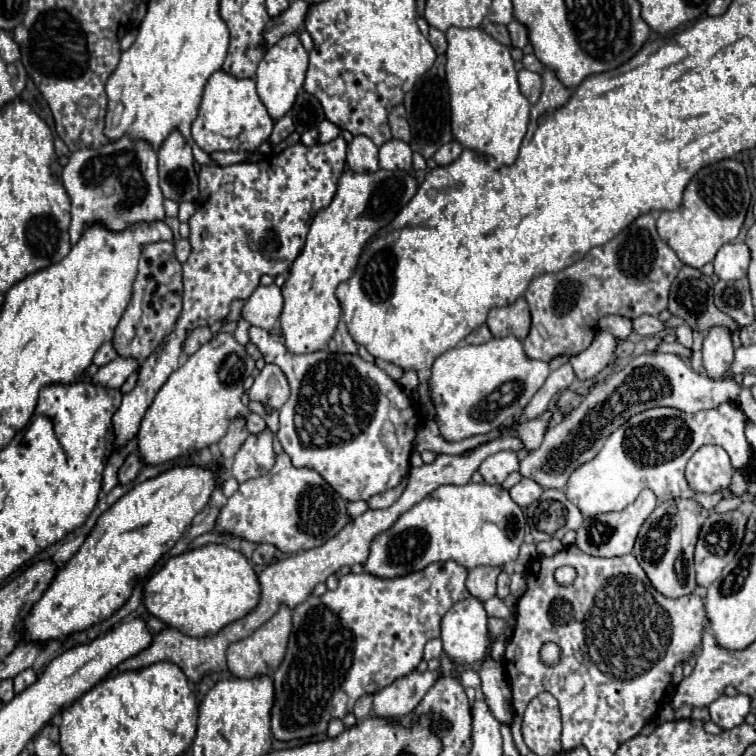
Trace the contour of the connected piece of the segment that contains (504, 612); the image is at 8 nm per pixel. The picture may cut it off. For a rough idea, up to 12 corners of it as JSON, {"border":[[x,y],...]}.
{"border":[[498,596],[486,600],[488,616],[498,616],[508,622],[506,634],[512,632],[514,616]]}

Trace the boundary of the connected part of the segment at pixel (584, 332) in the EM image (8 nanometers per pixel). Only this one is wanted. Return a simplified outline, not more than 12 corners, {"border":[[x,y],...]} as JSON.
{"border":[[652,212],[536,276],[530,360],[588,348],[606,314],[658,316],[682,262]]}

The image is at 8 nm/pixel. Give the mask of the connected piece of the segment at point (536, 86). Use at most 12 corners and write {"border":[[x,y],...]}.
{"border":[[524,68],[518,72],[520,92],[536,104],[542,76]]}

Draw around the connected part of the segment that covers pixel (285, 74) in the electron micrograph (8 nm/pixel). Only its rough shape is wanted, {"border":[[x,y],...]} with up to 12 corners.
{"border":[[296,34],[268,48],[256,88],[272,120],[294,106],[308,70]]}

